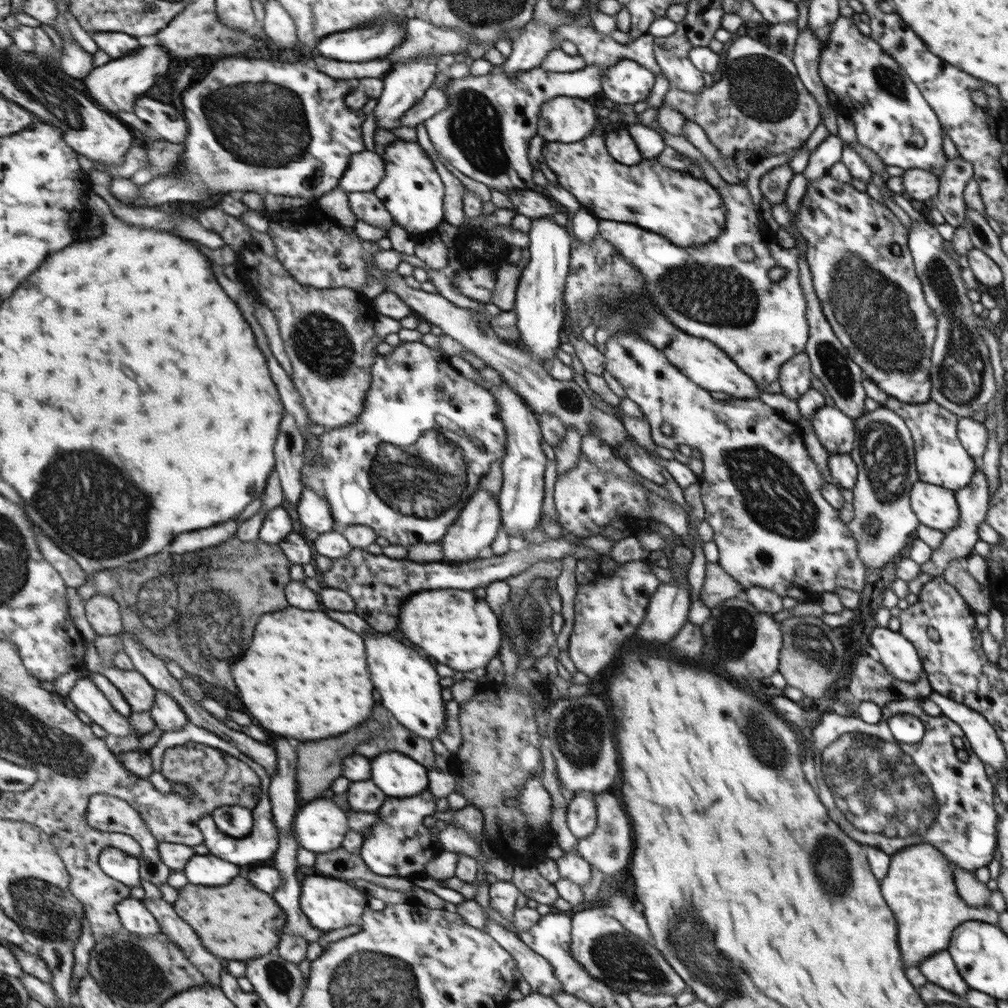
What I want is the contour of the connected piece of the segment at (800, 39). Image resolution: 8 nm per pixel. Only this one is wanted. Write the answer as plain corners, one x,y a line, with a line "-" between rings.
806,26
804,31
798,32
791,54
793,63
796,64
797,75
803,81
803,86
816,99
817,105
824,109
830,102
826,95
826,89
817,74
819,50
818,38
815,38
814,33

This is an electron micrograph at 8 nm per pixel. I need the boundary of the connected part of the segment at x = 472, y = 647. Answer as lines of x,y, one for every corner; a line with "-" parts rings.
429,590
411,596
401,610
401,630
429,656
461,672
482,672
499,648
499,622
489,606
469,590

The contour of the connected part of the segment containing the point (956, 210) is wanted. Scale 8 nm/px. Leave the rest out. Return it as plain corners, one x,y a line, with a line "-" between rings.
961,157
947,159
938,178
939,193
935,208
942,214
944,222
957,228
966,220
965,202
962,193
972,179
972,164

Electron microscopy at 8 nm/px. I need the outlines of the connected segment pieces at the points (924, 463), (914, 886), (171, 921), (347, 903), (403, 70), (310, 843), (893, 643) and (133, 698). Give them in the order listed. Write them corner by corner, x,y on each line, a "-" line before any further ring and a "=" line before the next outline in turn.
888,397
884,407
900,416
909,429
913,445
916,446
916,469
921,482
943,486
952,491
963,488
976,472
976,460
964,449
957,436
959,417
945,407
929,400
919,404
905,404
893,397
=
919,841
890,858
887,876
880,880
880,893
893,912
905,966
917,967
922,960
946,950
953,929
962,922
977,920
997,925
998,914
991,907
969,906
957,894
953,866
936,847
=
162,897
155,901
143,899
143,902
160,922
162,932
182,948
185,956
205,975
208,982
220,985
224,960
219,960
203,946
197,932
177,914
174,905
=
325,874
309,876
303,882
301,906
315,928
322,932
339,930
339,928
345,928
351,924
361,926
364,923
364,914
368,909
367,894
362,889
357,890
346,881
335,877
329,877
=
429,56
429,58
417,58
413,62
405,62
405,64
395,64
393,70
387,74
383,79
384,92
378,99
378,106
374,112
374,118
376,120
375,126
388,130
386,134
390,133
390,130
401,126
403,122
403,116
415,108
416,104
426,95
433,85
435,85
435,79
437,75
441,73
444,67
440,65
440,60
435,56
=
319,798
302,804
294,822
301,844
313,853
337,850
351,830
348,813
331,798
=
875,627
870,634
869,644
877,650
879,663
885,672
903,682
915,682
922,672
915,647
897,631
887,627
=
88,643
88,656
86,656
86,669
89,673
99,672
109,678
125,695
127,702
132,706
133,712
151,711
156,699
156,688
149,680
135,670
126,670
118,667
102,666
97,657
97,649
93,643

